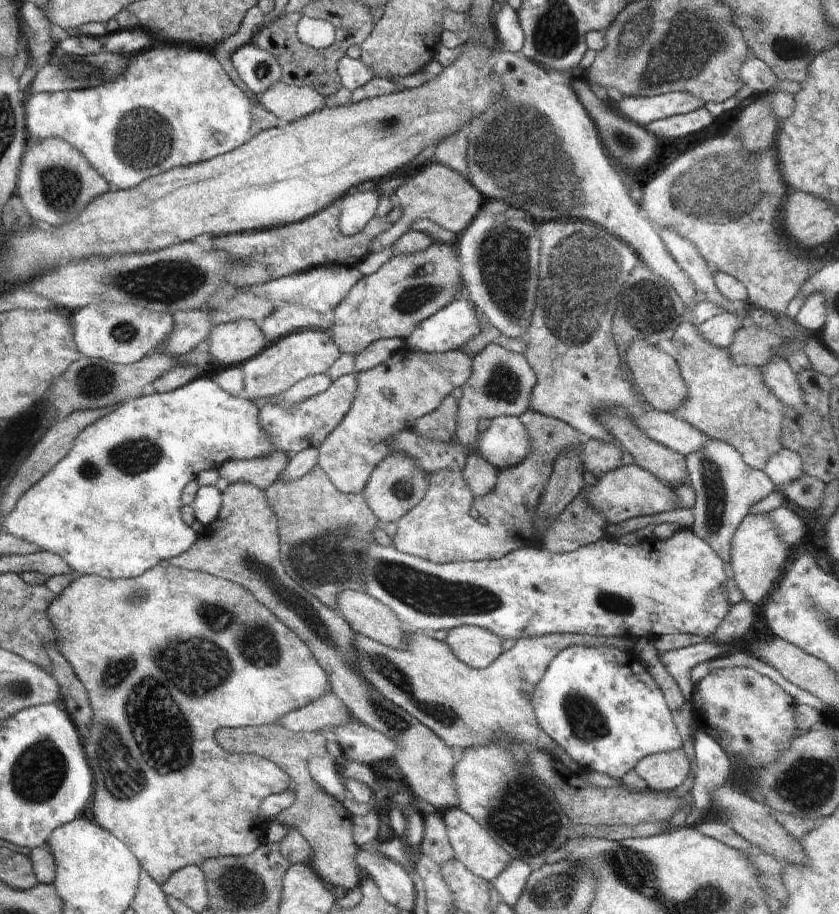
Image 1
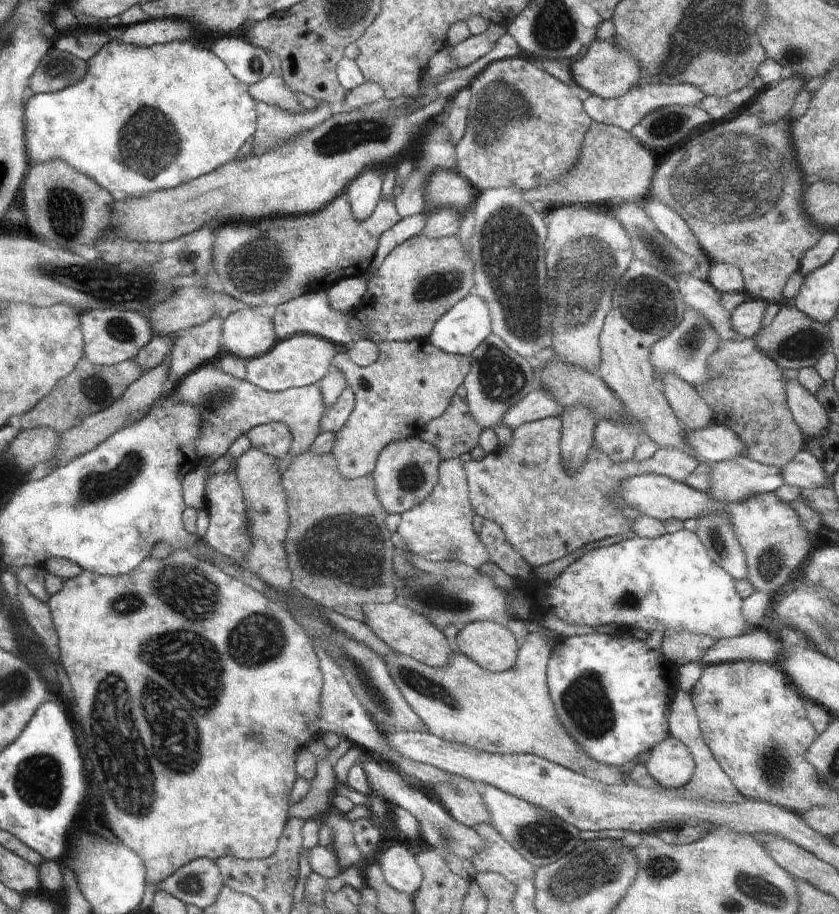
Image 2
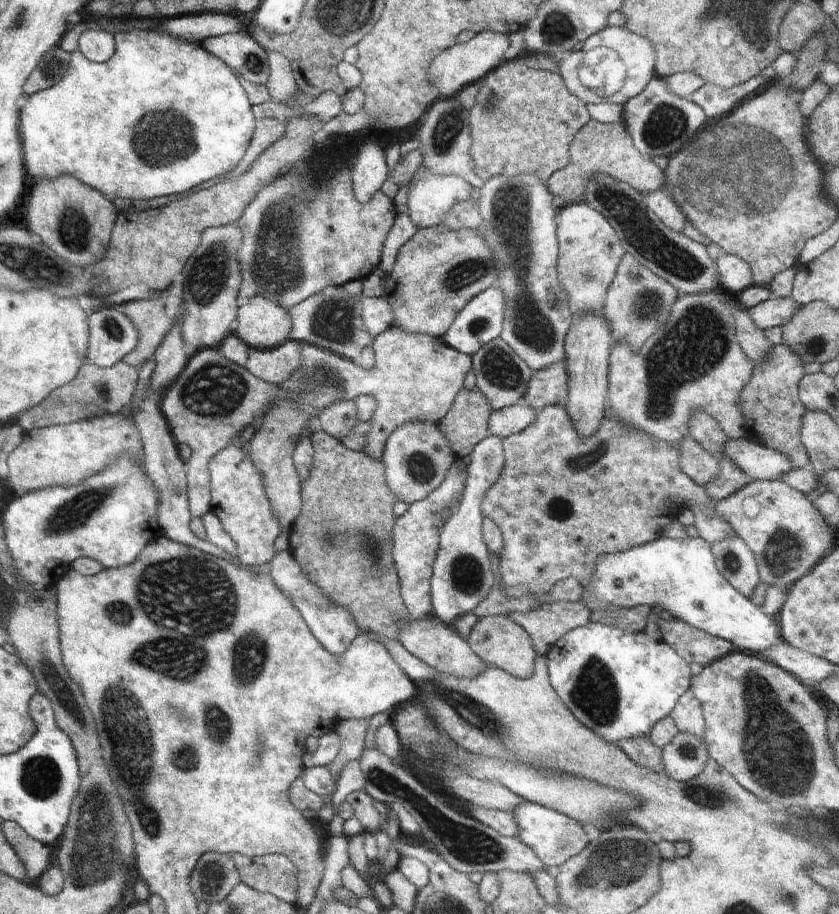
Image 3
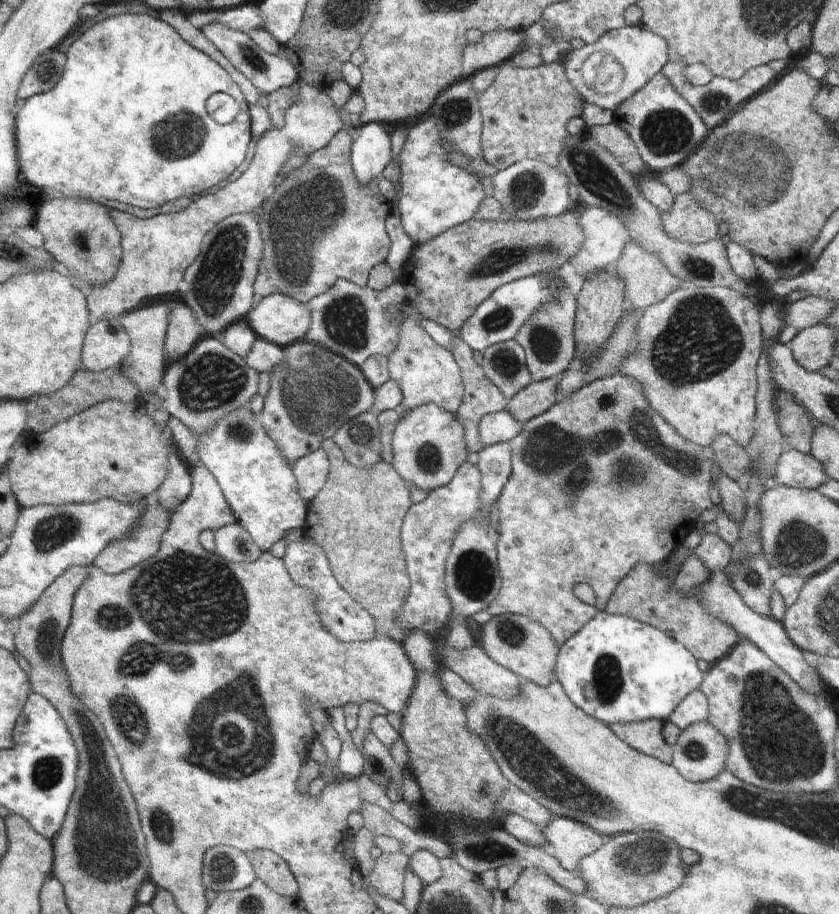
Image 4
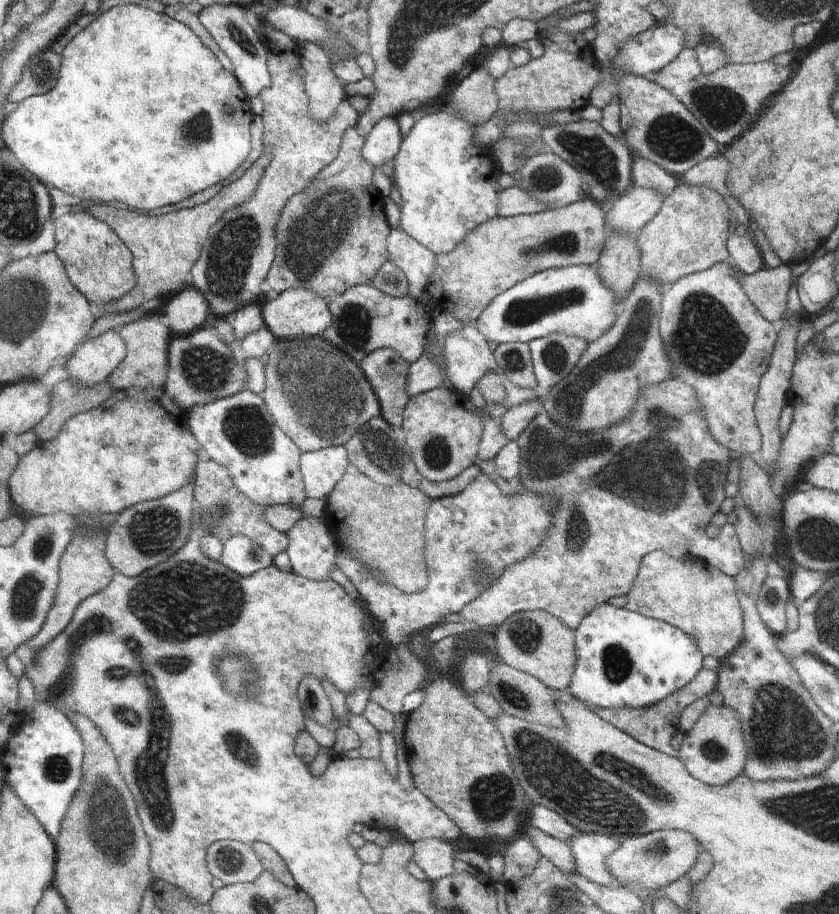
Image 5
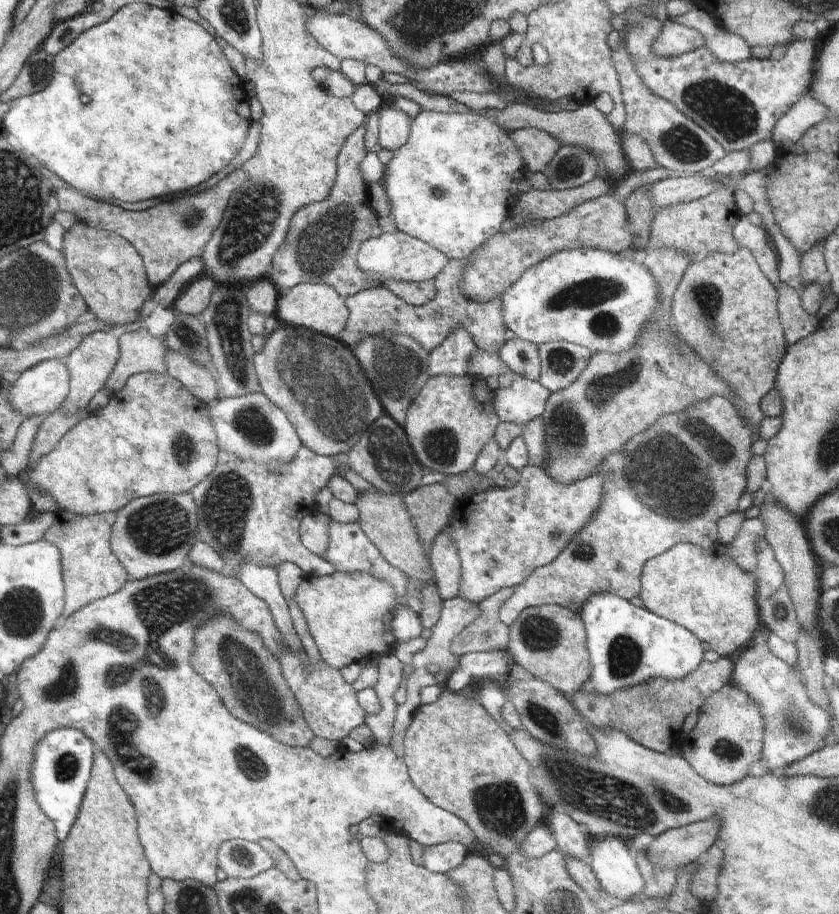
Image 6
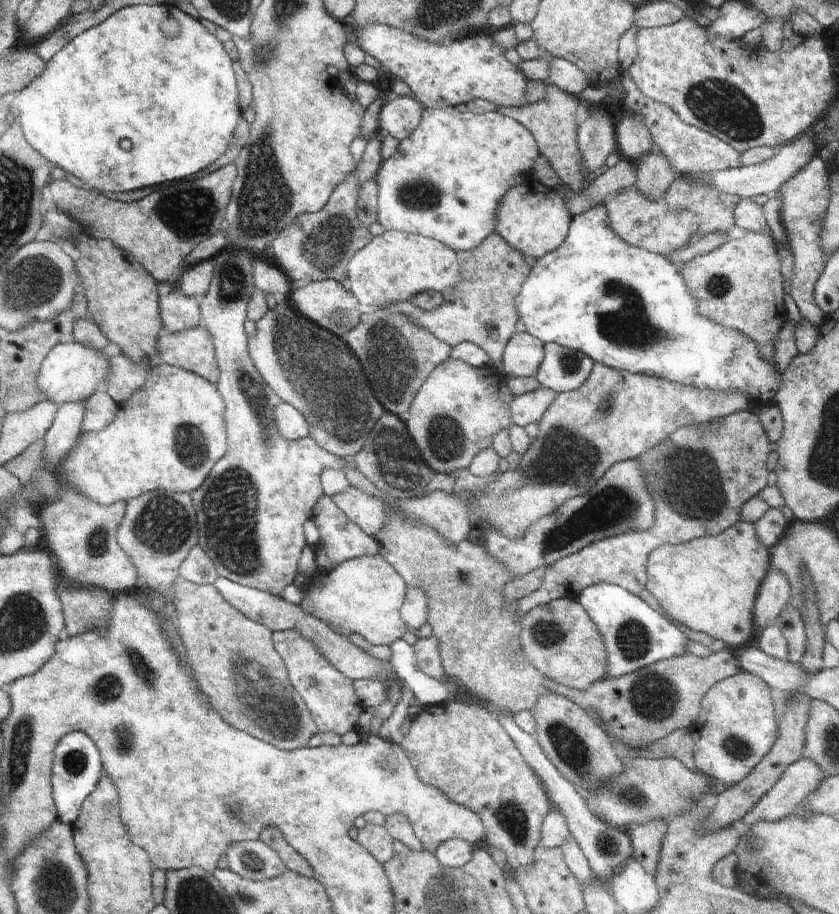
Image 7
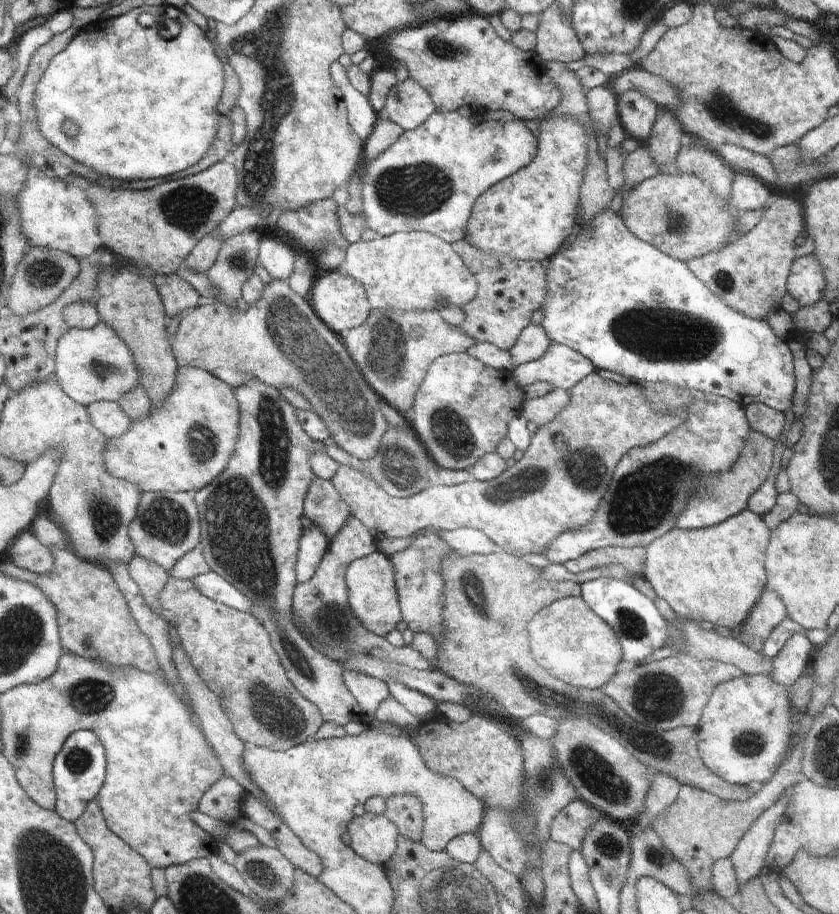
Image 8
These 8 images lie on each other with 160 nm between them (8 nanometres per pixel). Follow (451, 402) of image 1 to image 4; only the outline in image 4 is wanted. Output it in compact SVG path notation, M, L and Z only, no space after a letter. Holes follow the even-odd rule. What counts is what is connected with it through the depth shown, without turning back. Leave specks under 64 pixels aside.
M459 336L454 340L454 346L450 350L452 357L456 360L460 368L460 375L462 376L462 383L464 386L464 395L462 404L456 412L456 420L460 422L460 426L464 428L464 442L466 442L466 450L469 453L478 453L482 450L482 440L480 440L478 426L480 420L490 413L503 412L507 409L507 400L502 396L502 392L488 380L488 376L484 374L481 364L477 364L473 358L473 351L470 346L463 342Z

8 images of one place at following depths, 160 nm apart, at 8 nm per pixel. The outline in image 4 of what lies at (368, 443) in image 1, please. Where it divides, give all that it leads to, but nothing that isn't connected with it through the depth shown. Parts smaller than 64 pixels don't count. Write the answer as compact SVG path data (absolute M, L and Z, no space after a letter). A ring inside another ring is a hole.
M405 302L401 308L406 313L406 318L400 324L400 336L396 350L388 356L388 372L390 379L394 380L402 392L402 402L398 408L398 421L402 420L410 410L418 406L432 403L444 412L454 414L462 404L464 386L460 368L450 351L436 344L420 326L420 322L425 320L420 316L420 312ZM304 339L284 347L284 355L282 362L271 371L270 390L262 400L258 417L252 414L249 406L236 408L197 438L198 459L216 478L224 500L238 518L238 526L250 534L261 553L268 552L284 532L303 529L306 525L307 503L298 496L296 478L292 474L294 462L308 452L319 451L325 439L332 439L338 428L350 418L371 411L374 404L370 382L358 367L342 356Z

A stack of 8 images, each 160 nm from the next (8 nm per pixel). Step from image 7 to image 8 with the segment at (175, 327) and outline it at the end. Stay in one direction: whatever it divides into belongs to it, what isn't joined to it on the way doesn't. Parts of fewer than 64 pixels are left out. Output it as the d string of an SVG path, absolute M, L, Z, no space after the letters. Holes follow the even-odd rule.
M156 273L151 274L150 278L163 302L165 314L171 318L179 314L182 316L185 310L195 309L199 304L206 304L196 289L189 282L182 280L178 273Z

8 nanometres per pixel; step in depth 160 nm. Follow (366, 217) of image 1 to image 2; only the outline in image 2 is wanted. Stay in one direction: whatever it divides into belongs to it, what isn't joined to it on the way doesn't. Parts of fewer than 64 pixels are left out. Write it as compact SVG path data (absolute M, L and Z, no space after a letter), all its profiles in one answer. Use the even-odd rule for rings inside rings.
M376 168L363 170L360 175L350 181L344 195L351 204L352 214L357 221L363 221L373 213L381 199L383 179Z

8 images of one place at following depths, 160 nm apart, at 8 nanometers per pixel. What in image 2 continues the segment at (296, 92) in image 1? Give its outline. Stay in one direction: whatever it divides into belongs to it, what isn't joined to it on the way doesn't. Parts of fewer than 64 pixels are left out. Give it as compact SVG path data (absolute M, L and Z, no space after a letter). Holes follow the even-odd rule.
M274 73L264 80L248 85L247 89L255 101L282 107L291 113L299 113L304 110L295 97L295 92L284 84L282 75L279 73Z

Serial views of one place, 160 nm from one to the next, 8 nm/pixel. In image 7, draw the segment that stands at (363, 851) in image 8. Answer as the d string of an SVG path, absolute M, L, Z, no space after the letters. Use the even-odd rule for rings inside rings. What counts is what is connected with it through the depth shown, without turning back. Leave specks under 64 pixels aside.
M366 823L356 834L360 843L379 863L388 862L393 855L393 836L383 827Z

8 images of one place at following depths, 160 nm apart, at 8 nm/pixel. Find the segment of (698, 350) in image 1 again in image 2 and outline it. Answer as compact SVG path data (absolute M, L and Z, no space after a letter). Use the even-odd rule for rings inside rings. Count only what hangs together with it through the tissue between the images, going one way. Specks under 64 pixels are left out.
M754 337L738 338L735 341L721 340L719 349L709 363L709 381L704 387L696 389L711 408L714 424L729 428L746 445L746 457L779 469L786 466L795 454L806 447L806 440L787 403L785 386L788 379L782 375L782 369L776 361L759 349Z

